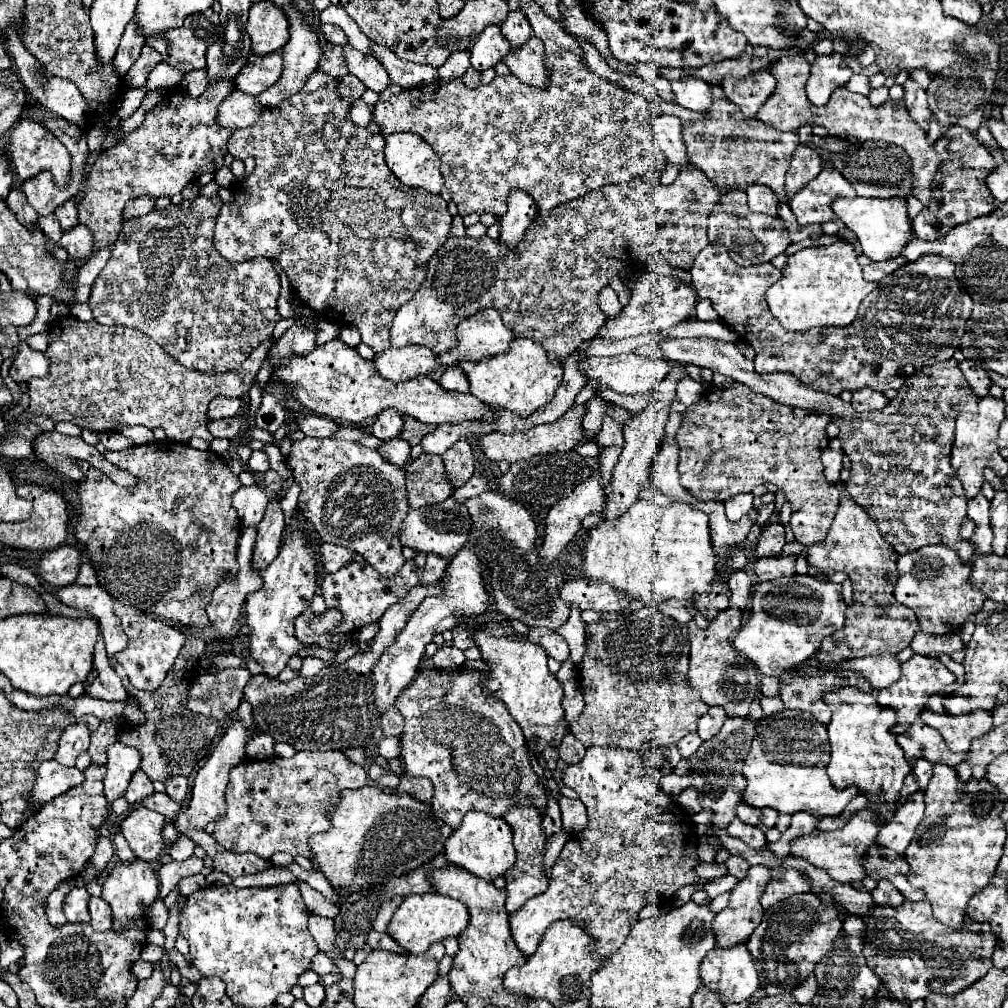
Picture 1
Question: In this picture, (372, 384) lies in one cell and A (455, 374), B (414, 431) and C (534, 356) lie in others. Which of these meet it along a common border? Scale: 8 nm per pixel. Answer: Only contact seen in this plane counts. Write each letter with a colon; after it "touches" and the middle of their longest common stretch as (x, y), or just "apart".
A: touches (451, 390)
B: touches (419, 420)
C: touches (478, 399)

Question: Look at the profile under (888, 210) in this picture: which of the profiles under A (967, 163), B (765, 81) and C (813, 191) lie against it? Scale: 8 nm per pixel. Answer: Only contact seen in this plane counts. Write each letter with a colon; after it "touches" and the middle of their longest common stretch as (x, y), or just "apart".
A: touches (912, 228)
B: apart
C: touches (835, 200)

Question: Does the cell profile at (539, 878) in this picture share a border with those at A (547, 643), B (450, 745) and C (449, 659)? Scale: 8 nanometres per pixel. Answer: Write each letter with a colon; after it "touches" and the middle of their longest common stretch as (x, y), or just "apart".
A: apart
B: touches (525, 805)
C: apart

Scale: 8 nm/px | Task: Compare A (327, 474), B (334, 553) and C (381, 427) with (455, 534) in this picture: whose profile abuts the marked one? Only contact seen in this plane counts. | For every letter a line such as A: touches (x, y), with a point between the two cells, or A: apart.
A: touches (401, 527)
B: apart
C: apart

